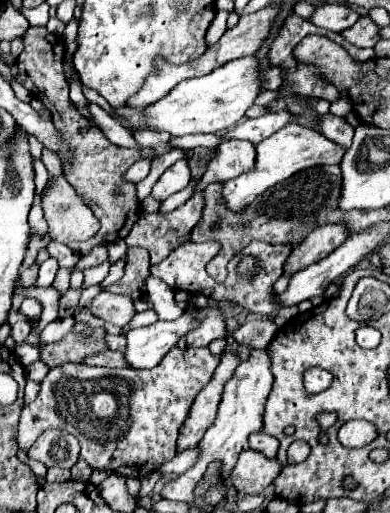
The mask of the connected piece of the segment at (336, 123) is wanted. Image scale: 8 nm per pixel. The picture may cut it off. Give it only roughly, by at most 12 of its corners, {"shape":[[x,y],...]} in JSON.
{"shape":[[331,113],[321,117],[319,131],[345,151],[353,127]]}

